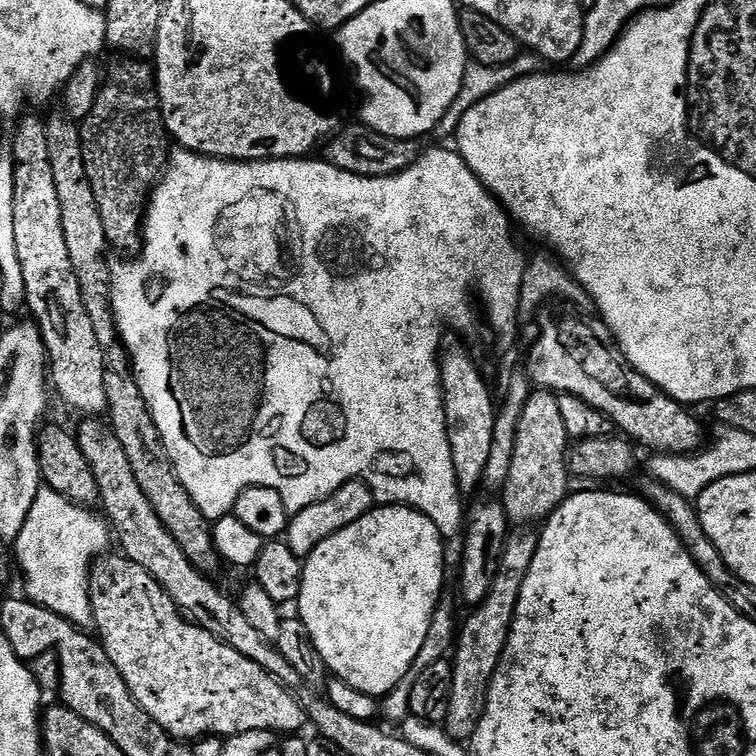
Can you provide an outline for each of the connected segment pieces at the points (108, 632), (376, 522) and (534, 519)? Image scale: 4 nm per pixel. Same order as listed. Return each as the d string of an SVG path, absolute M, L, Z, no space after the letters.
M105 554L93 563L92 577L88 580L88 593L92 599L94 632L101 646L106 650L106 654L110 654L110 662L114 662L114 666L118 666L118 674L122 674L126 686L132 697L138 702L138 706L142 706L142 710L146 710L146 714L150 714L150 718L154 718L154 722L158 722L158 726L162 726L162 730L166 730L181 742L195 742L201 738L227 738L234 734L246 734L250 730L266 730L273 734L296 734L301 731L300 727L306 724L306 717L302 705L289 689L280 684L262 666L256 665L250 658L243 657L230 645L224 644L196 623L185 619L175 602L168 597L166 590L154 580L151 574L142 570L142 566L130 562L123 554L112 555Z
M376 506L358 522L350 522L346 530L338 530L338 534L330 534L326 542L322 542L303 561L304 577L300 587L300 599L298 601L298 615L302 622L306 622L306 630L310 630L310 638L314 638L314 646L318 646L318 654L322 654L324 665L335 679L346 682L354 690L365 692L377 698L383 698L392 692L408 672L412 671L412 664L426 640L427 631L430 629L432 615L442 599L440 587L444 584L444 547L446 541L440 535L438 526L426 514L417 512L414 508L403 506Z
M532 390L522 410L514 438L513 458L502 487L502 503L509 521L516 526L536 526L548 517L570 495L568 450L570 437L558 410L557 393Z

